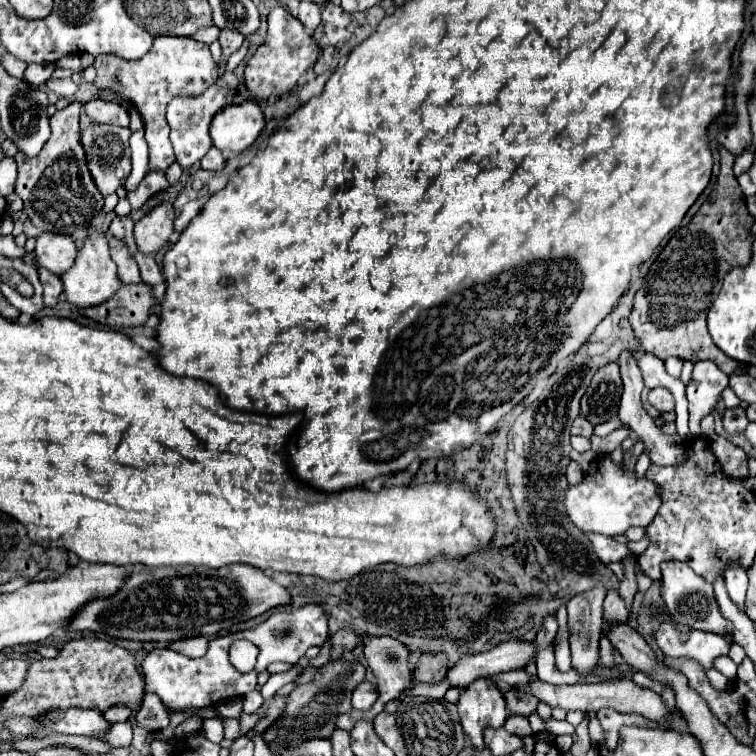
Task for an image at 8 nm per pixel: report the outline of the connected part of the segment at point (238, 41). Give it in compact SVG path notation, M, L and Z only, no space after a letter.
M220 30L220 44L222 44L222 56L228 58L234 50L238 50L242 46L244 36L236 34L236 30Z

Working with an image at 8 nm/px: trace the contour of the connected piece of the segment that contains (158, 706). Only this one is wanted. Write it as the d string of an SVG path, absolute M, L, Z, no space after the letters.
M144 694L142 706L136 712L136 726L146 732L160 732L170 726L170 710L156 698L156 694Z

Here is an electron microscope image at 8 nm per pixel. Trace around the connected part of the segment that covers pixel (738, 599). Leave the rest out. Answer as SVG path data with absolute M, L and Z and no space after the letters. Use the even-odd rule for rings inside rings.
M730 566L724 572L724 582L726 582L726 590L728 590L728 596L732 598L732 602L736 602L736 606L740 606L740 610L744 610L744 598L746 598L746 588L748 588L746 570L742 570L740 566Z

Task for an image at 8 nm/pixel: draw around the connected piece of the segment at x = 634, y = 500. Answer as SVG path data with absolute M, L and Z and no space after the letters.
M602 456L598 470L592 478L584 478L582 484L570 486L566 490L566 510L570 520L582 532L598 532L604 536L624 534L630 526L646 528L656 510L660 508L660 498L656 486L646 480L634 478L634 472L624 472L620 466L614 466L608 456Z

